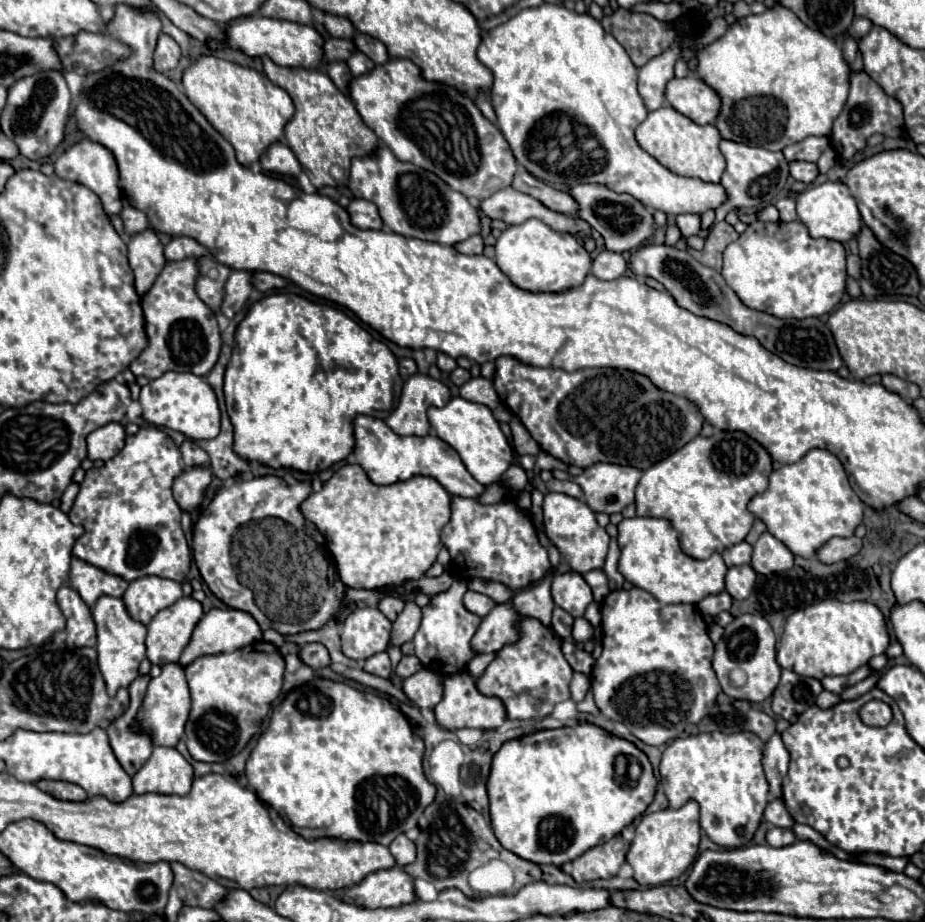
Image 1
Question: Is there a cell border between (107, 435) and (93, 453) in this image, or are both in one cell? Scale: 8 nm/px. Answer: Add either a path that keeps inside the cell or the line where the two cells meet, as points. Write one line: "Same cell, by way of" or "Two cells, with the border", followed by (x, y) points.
Same cell, by way of (94, 441)

